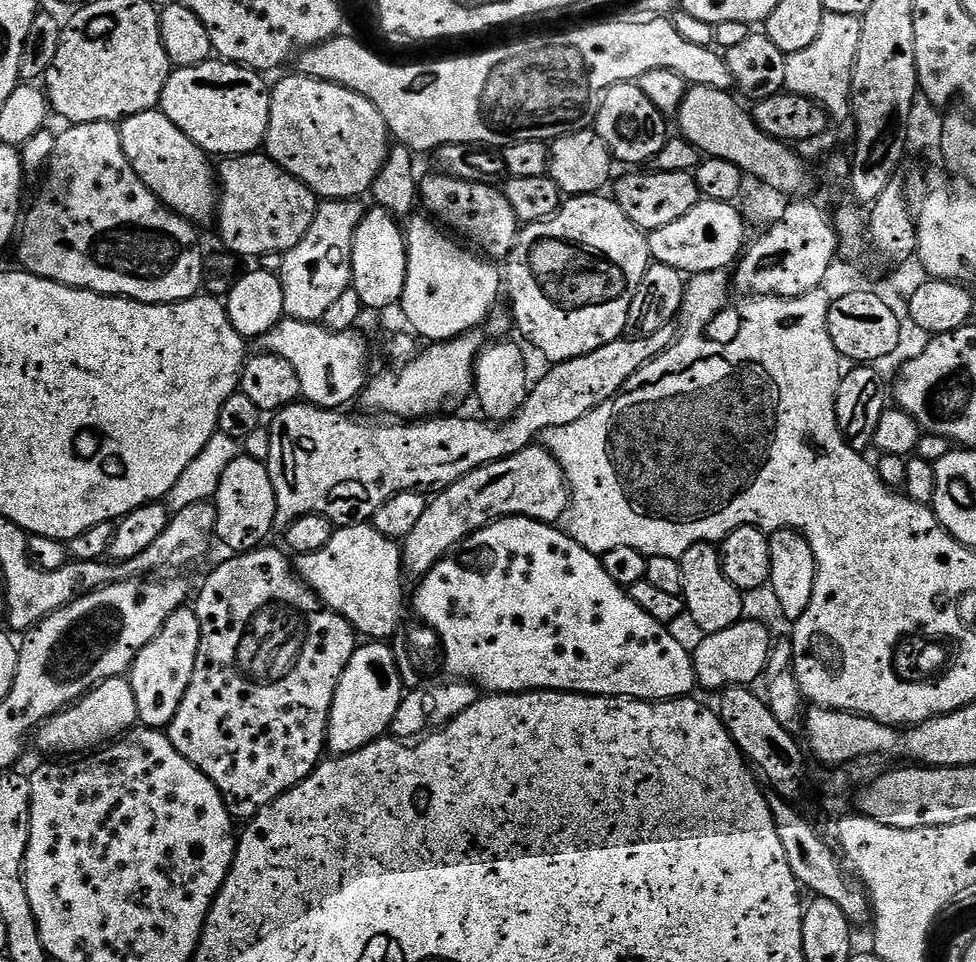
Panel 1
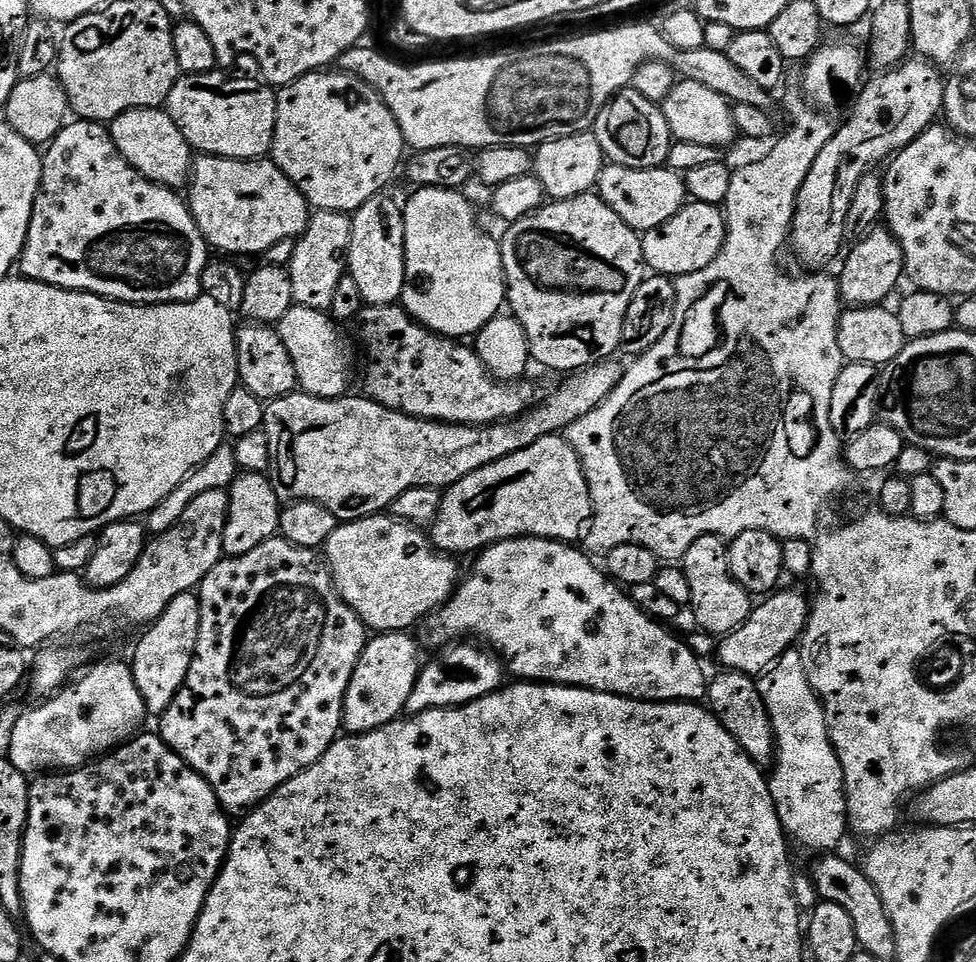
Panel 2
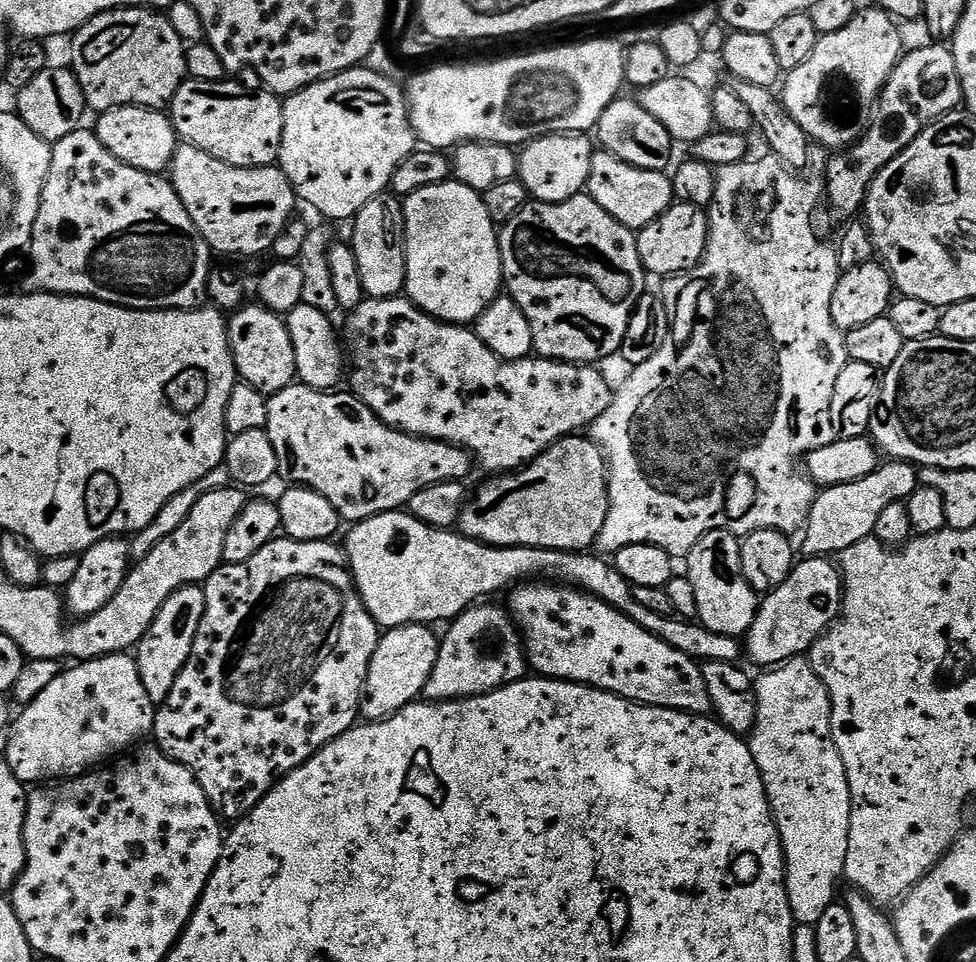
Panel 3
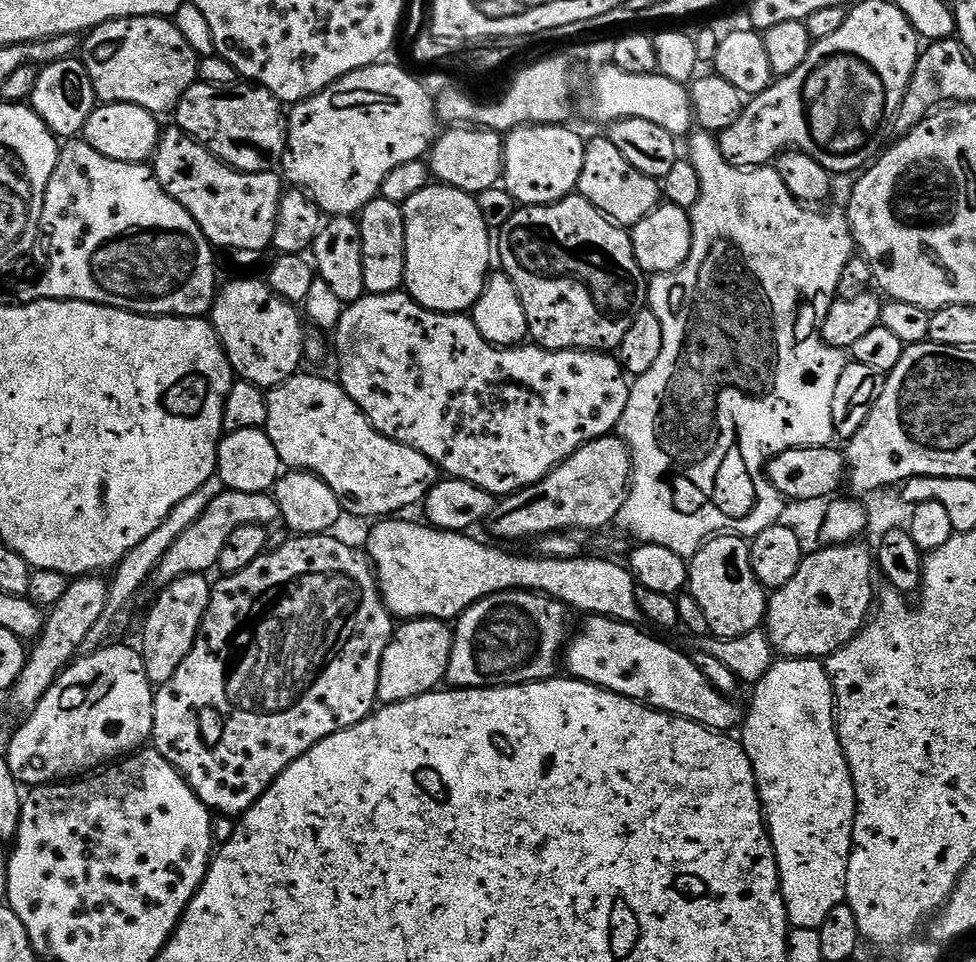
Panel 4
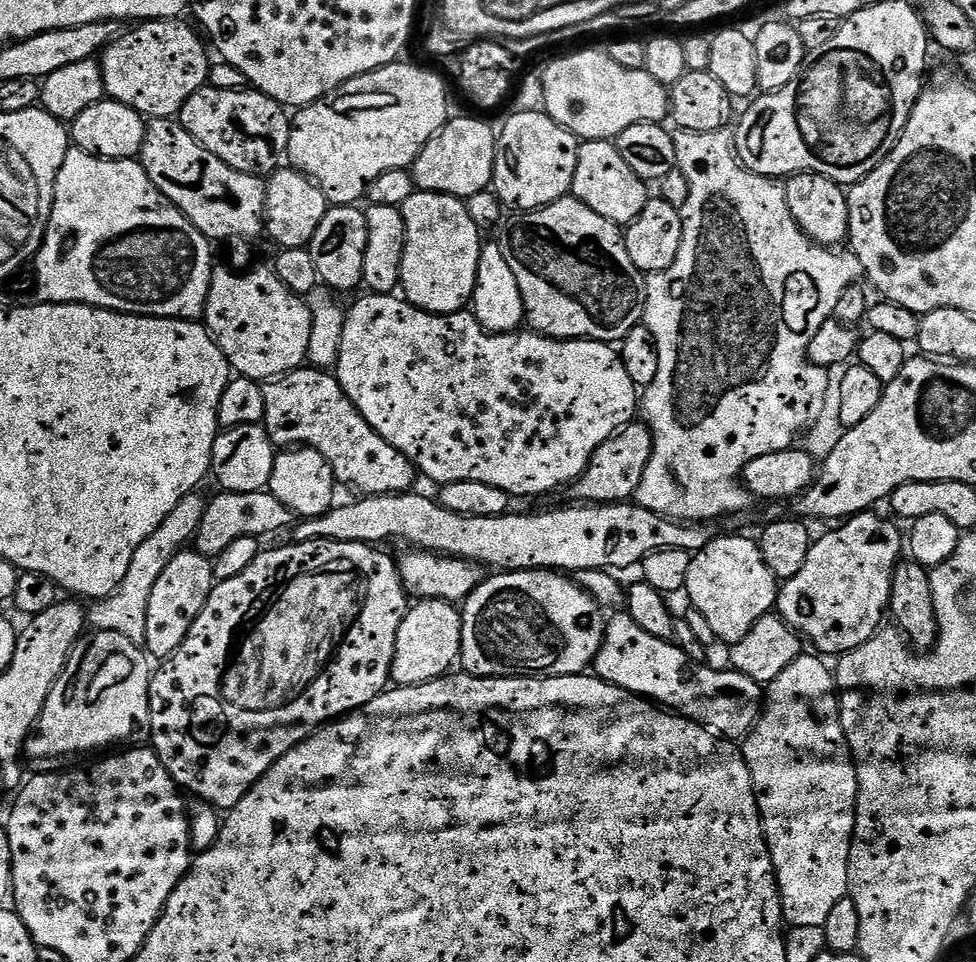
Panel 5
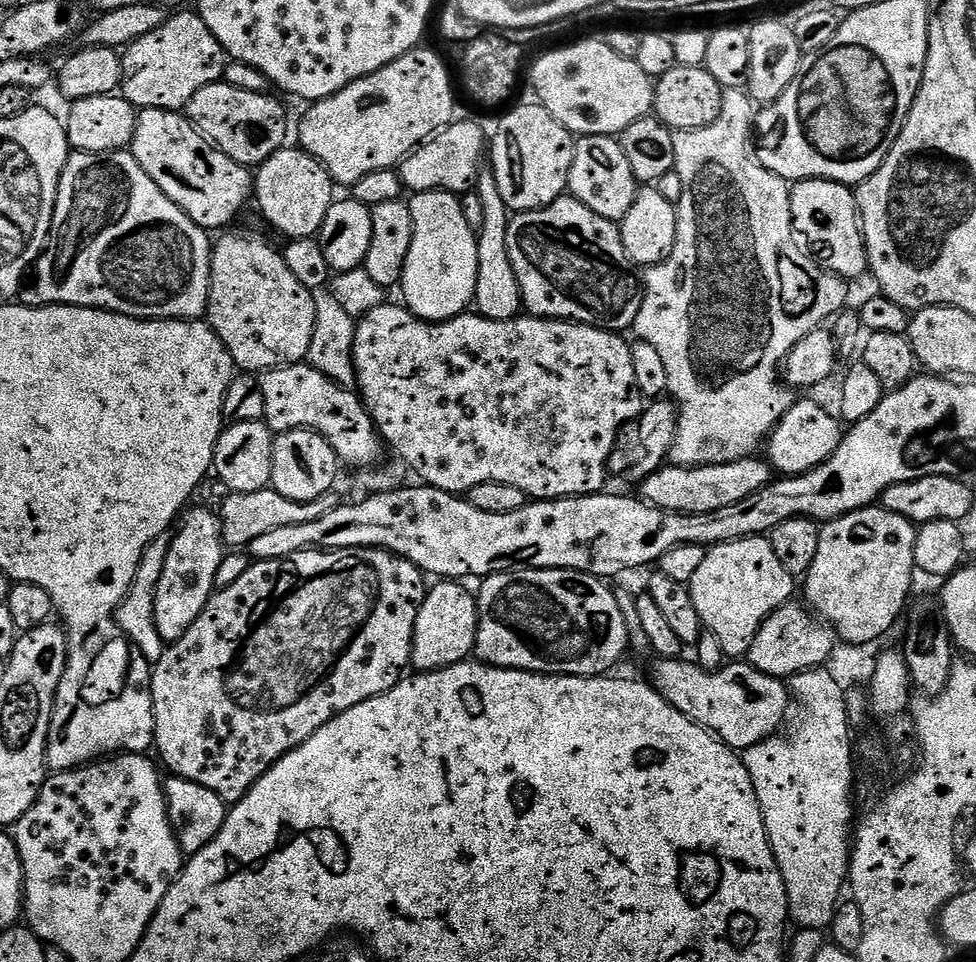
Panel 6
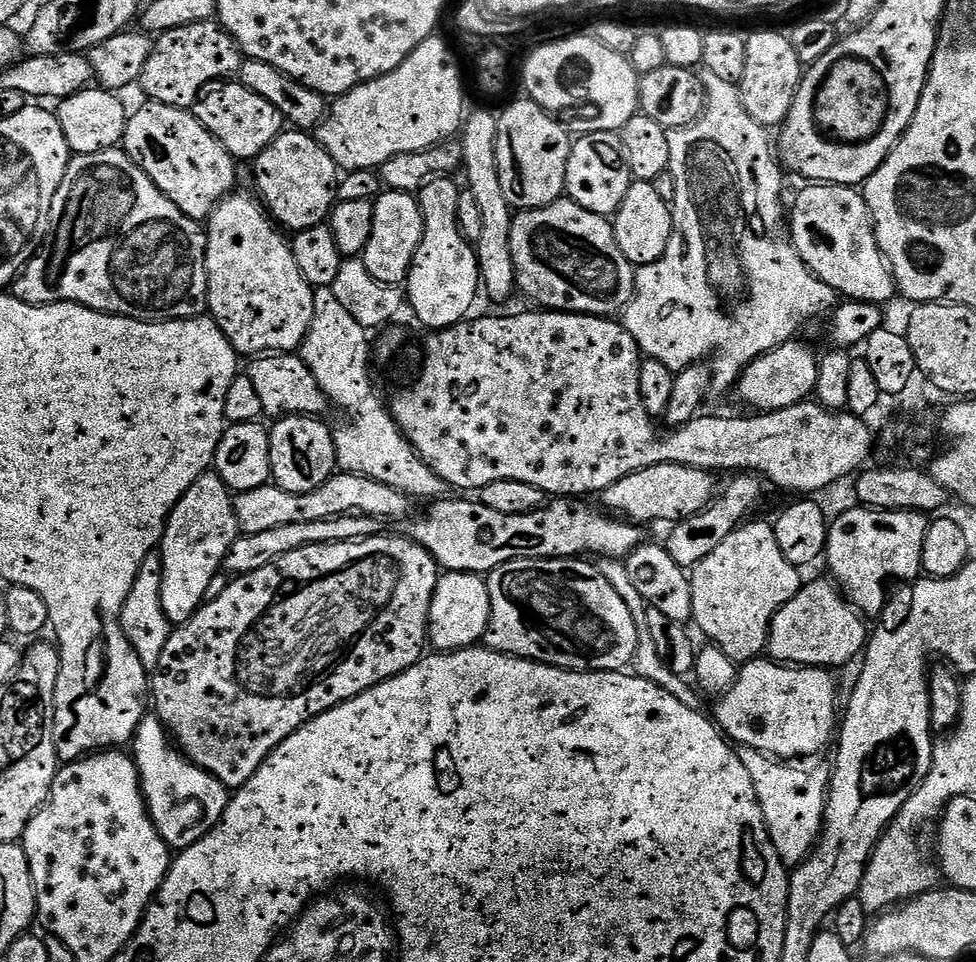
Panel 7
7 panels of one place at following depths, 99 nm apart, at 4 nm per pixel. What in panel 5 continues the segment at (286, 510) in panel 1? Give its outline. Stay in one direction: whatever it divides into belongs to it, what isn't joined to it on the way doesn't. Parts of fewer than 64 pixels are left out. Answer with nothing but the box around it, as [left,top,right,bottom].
[263,366,418,496]

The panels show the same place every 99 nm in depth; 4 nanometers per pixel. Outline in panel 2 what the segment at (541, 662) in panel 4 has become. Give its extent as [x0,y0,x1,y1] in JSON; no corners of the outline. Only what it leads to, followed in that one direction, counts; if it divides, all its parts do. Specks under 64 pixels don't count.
[404,642,506,716]

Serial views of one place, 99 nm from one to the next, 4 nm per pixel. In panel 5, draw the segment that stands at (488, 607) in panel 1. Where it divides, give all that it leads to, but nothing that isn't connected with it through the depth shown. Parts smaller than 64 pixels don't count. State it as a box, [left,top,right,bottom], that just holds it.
[595,614,766,742]

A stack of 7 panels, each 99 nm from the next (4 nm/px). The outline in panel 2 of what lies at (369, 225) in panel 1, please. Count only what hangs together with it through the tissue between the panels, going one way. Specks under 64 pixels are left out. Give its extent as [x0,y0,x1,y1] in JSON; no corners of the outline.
[346,194,406,306]

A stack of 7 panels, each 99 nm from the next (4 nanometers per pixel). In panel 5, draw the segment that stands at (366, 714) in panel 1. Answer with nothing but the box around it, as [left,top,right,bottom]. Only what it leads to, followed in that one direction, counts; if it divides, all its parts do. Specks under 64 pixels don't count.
[391,599,463,688]

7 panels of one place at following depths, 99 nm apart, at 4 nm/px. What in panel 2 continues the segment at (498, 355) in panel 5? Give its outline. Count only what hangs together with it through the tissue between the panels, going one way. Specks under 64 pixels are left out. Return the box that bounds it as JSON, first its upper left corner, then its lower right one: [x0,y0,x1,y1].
[358,304,538,426]

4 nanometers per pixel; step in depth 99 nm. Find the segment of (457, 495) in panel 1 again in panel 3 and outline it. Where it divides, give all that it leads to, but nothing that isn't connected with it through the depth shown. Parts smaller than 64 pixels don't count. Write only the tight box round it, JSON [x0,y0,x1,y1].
[458,434,608,552]

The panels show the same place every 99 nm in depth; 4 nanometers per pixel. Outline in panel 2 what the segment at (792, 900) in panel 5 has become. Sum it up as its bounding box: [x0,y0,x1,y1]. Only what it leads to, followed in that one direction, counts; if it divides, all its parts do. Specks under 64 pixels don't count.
[758,651,849,854]

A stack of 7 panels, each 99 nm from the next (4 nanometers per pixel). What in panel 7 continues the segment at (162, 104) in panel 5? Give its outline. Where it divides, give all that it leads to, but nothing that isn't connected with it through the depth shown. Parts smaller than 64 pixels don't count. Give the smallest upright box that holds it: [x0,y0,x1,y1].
[138,20,242,109]

